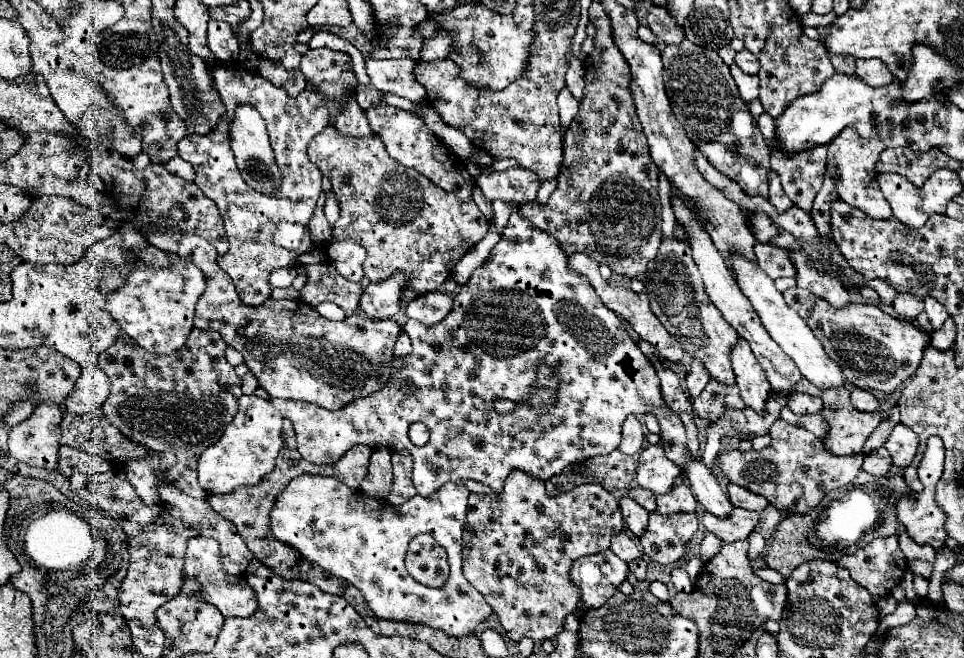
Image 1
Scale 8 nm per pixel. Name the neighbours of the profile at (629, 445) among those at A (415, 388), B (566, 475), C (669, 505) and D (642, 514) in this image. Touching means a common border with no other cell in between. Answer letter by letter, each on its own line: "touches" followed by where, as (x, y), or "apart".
A: touches (621, 428)
B: touches (626, 453)
C: apart
D: apart

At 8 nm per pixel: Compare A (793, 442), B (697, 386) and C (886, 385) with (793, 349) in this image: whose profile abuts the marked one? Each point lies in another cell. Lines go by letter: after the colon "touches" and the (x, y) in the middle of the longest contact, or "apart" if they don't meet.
A: apart
B: apart
C: touches (814, 335)

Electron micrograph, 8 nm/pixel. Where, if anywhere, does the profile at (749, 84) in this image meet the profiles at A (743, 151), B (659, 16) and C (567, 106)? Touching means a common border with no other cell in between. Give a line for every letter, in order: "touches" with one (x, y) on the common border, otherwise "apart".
A: touches (736, 86)
B: apart
C: apart

